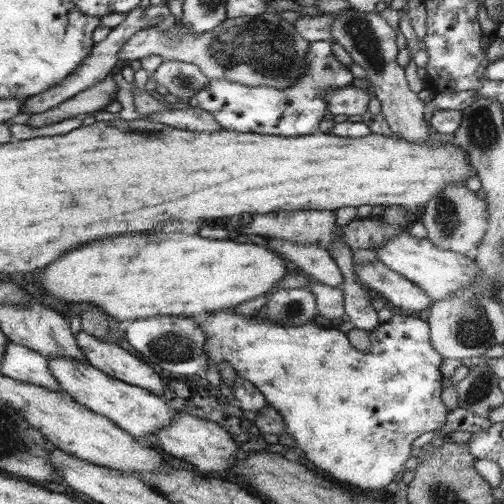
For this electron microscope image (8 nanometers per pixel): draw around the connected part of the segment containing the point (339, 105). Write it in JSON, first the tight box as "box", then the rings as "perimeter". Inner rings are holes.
{"box":[324,85,369,116],"perimeter":[[[351,85],[339,90],[326,92],[324,99],[328,101],[328,110],[333,114],[354,116],[364,114],[368,110],[369,93]]]}

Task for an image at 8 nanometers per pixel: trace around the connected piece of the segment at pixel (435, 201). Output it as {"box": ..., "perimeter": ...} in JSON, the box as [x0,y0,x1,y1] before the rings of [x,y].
{"box":[421,182,488,255],"perimeter":[[[456,182],[436,192],[436,196],[432,196],[425,207],[421,222],[428,232],[427,238],[434,245],[462,255],[474,253],[488,228],[488,200],[478,198],[476,193],[467,188],[466,183]]]}

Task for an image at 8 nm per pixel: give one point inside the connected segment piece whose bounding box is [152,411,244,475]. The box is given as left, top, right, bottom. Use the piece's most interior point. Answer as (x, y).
(203, 443)

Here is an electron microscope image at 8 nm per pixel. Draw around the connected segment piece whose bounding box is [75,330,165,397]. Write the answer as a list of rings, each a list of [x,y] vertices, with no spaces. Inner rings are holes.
[[[86,331],[75,335],[86,361],[94,368],[122,382],[139,386],[158,396],[164,395],[164,383],[156,368],[130,353],[111,339],[98,339]]]

